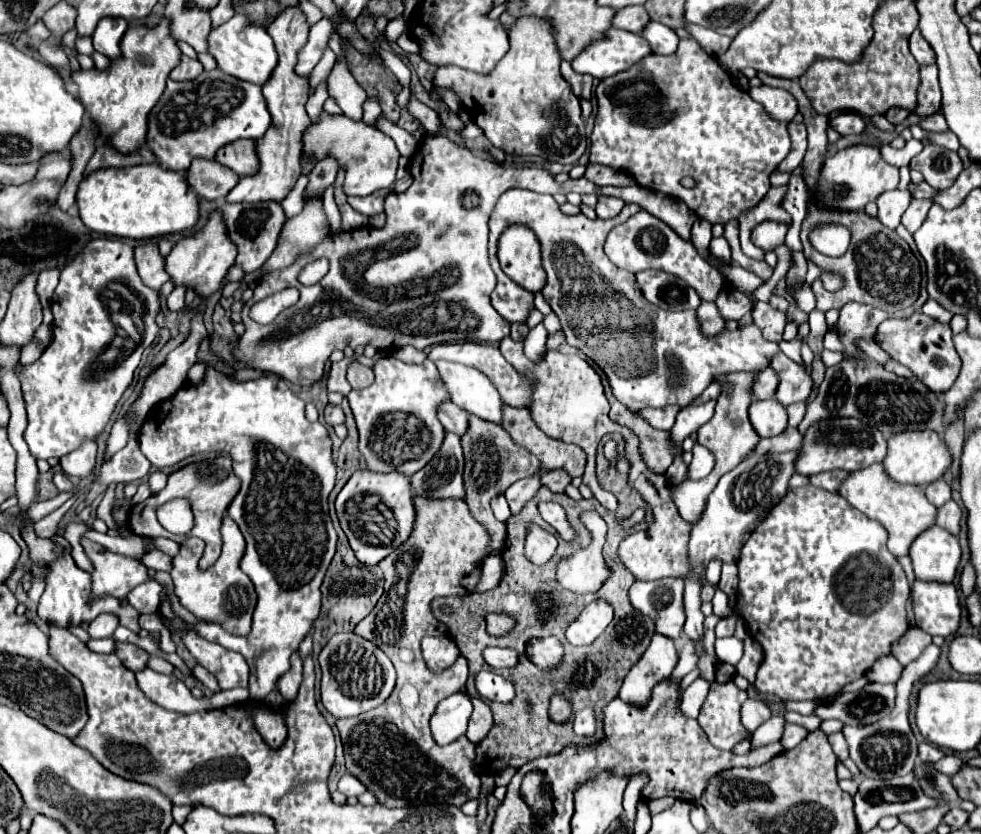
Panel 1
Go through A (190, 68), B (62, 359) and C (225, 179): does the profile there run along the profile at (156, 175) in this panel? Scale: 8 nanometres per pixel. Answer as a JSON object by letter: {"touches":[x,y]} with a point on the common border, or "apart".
{"A":"apart","B":{"touches":[109,236]},"C":{"touches":[190,188]}}

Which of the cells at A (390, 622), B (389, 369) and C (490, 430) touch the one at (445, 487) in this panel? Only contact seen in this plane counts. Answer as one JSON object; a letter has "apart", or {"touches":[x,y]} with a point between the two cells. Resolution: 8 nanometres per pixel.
{"A":{"touches":[437,498]},"B":{"touches":[431,457]},"C":{"touches":[462,472]}}

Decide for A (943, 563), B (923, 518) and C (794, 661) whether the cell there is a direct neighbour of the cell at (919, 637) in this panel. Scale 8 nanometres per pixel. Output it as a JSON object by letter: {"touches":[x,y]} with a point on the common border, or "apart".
{"A":"apart","B":"apart","C":{"touches":[897,639]}}

